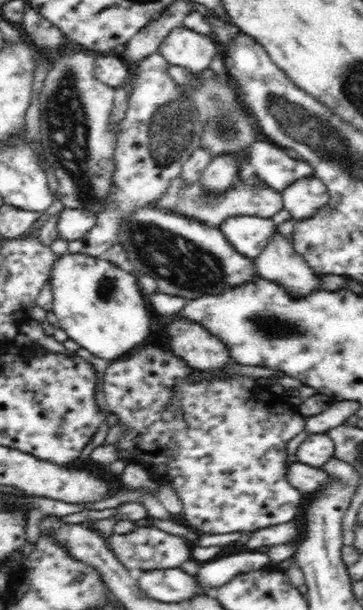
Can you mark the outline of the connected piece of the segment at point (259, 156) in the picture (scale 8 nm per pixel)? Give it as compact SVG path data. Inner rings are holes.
M254 141L250 146L250 165L268 187L277 191L313 175L313 168L306 160L294 160L280 147L268 141Z

